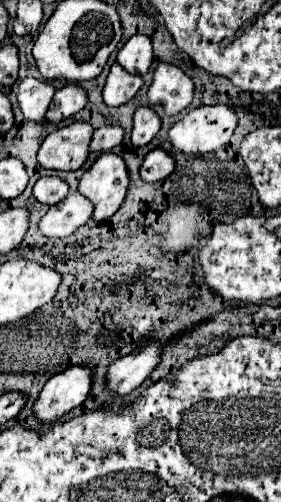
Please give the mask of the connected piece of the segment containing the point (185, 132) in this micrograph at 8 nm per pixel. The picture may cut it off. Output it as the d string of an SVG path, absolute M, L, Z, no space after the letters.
M201 106L171 126L169 140L185 154L205 154L225 146L235 128L237 116L229 106Z

